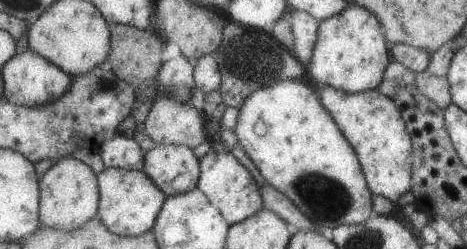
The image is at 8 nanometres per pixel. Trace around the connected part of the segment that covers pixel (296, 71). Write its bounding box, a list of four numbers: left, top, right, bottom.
[213,20,307,110]

